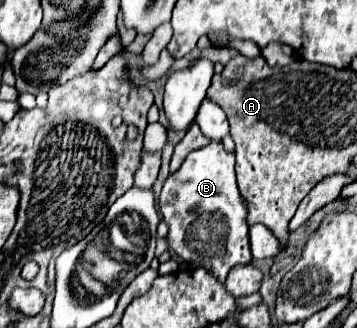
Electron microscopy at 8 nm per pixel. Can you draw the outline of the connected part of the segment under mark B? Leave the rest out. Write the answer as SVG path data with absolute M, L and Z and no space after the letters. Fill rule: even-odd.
M210 143L198 151L192 151L182 167L168 175L160 193L160 213L170 227L168 245L182 261L198 261L200 267L210 269L218 281L224 281L234 263L228 261L228 235L232 231L232 219L224 209L236 209L236 265L250 263L250 243L246 225L246 203L238 193L234 175L234 153L228 153L222 143Z

